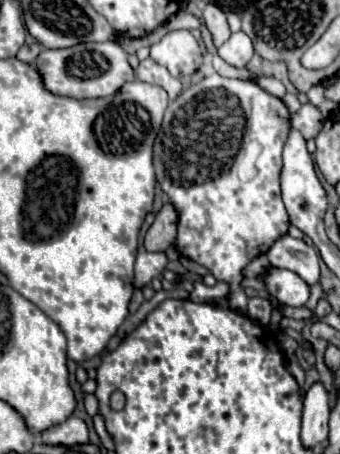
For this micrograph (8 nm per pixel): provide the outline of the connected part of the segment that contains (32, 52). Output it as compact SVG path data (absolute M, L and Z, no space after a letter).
M34 42L34 44L26 44L26 46L22 46L20 48L20 52L16 54L16 58L18 60L22 60L22 62L34 62L36 58L38 58L38 54L40 54L40 44L38 42Z

